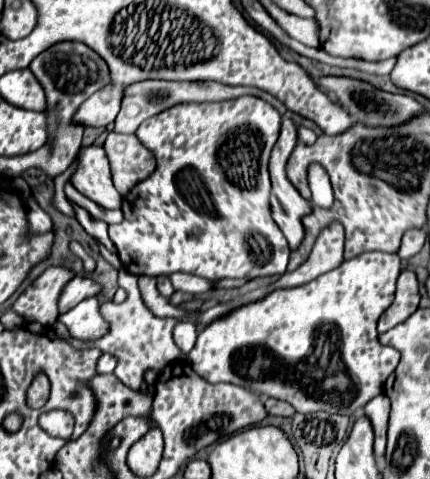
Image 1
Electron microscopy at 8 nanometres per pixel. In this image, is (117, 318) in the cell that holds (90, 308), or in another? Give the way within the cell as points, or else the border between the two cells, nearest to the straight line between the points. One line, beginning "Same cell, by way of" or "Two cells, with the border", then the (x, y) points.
Two cells, with the border (58, 321), (66, 326), (73, 339), (89, 343), (95, 342), (109, 332), (108, 321), (104, 320), (100, 312), (101, 304)

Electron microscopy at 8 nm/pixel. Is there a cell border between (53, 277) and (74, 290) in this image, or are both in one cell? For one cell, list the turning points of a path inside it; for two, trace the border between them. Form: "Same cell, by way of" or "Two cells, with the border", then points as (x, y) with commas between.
Two cells, with the border (59, 315), (58, 300), (60, 294), (62, 293), (64, 286), (75, 276)

